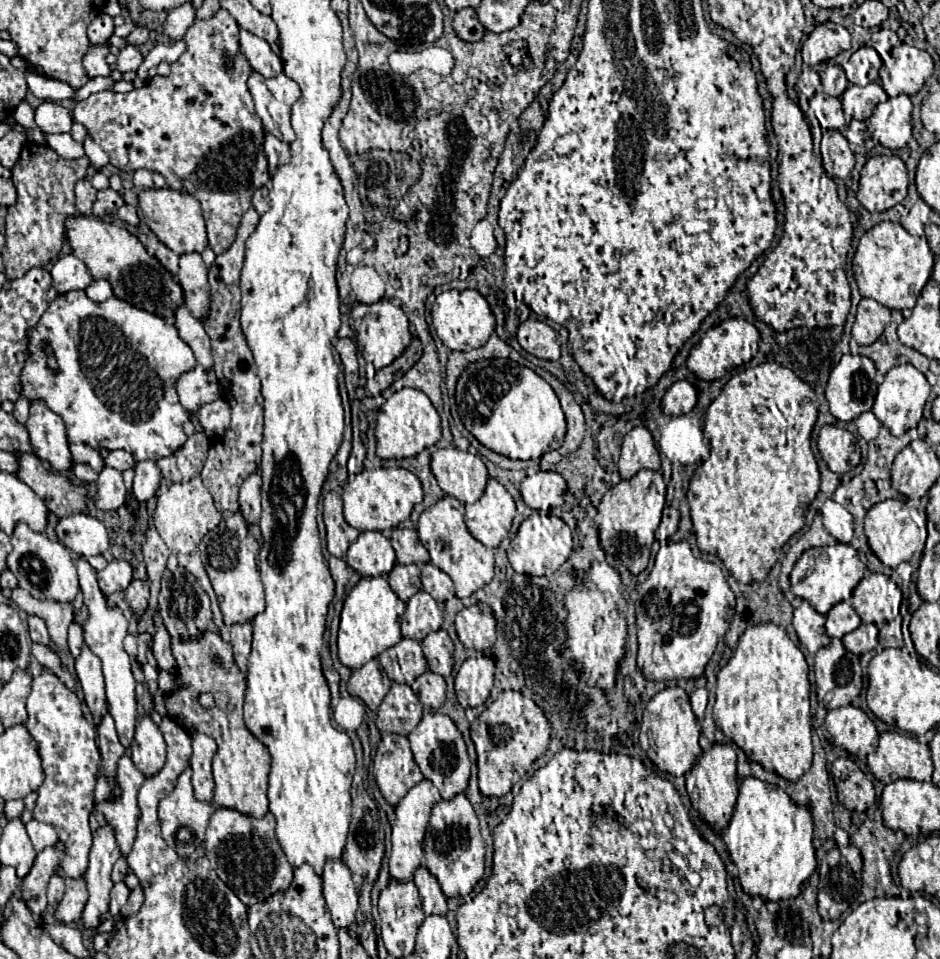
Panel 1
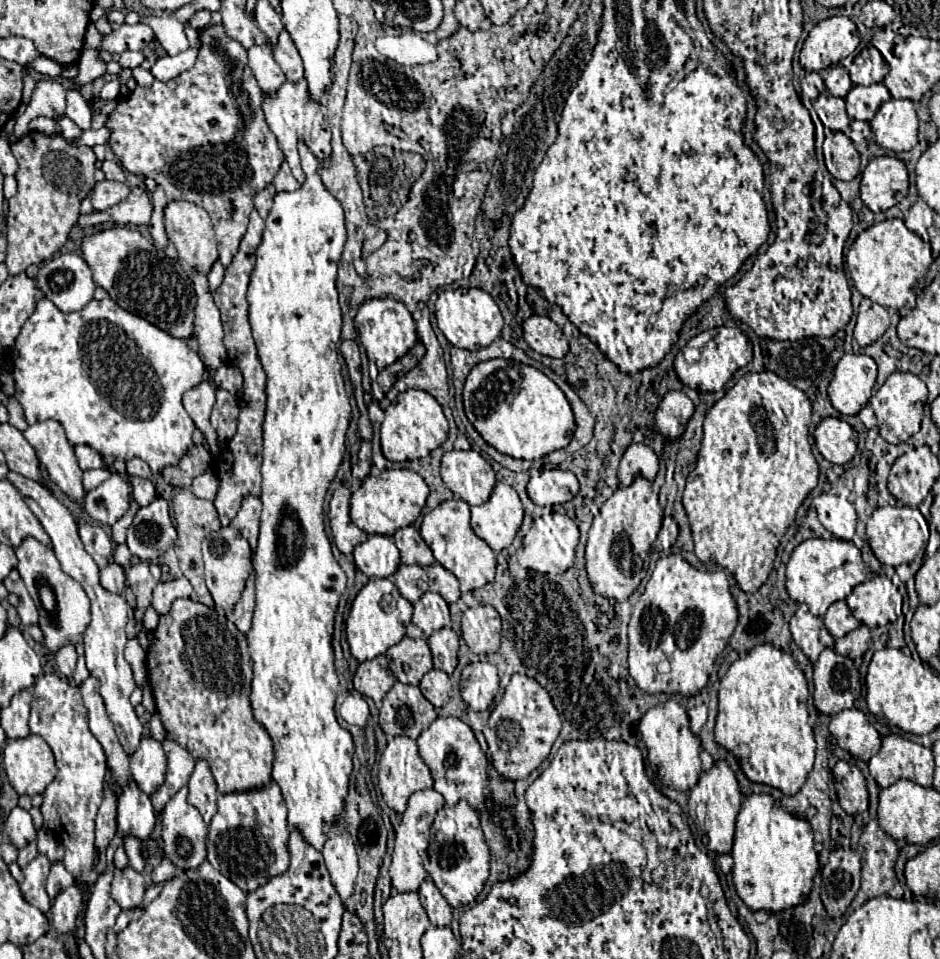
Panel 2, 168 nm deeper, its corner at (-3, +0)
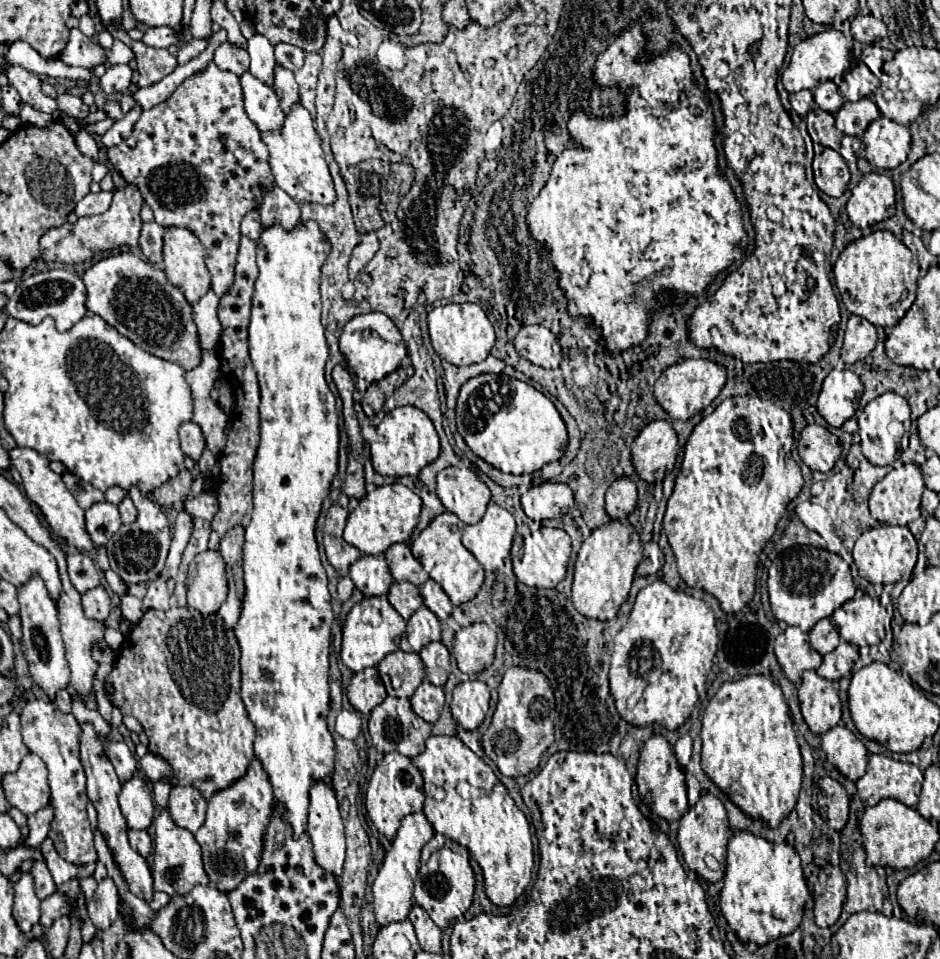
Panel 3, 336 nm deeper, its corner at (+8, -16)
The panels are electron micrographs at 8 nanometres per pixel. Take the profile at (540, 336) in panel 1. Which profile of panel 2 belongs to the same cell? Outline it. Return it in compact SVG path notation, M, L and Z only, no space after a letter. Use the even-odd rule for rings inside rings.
M533 314L523 322L525 342L539 354L563 358L569 352L569 343L562 330L547 316Z

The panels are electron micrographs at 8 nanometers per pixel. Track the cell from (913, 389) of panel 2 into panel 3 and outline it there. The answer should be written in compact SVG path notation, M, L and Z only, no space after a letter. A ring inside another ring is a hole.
M886 392L872 400L860 414L858 414L858 426L860 426L860 446L862 454L876 466L888 466L896 460L898 452L906 448L906 440L910 436L910 404L906 398L898 396L896 392Z

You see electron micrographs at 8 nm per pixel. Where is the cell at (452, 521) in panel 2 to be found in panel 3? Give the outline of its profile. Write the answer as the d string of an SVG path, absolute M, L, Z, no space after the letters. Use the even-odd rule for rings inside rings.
M444 512L436 516L412 542L412 554L416 556L416 560L422 562L430 578L442 586L442 590L448 594L454 606L472 600L484 582L484 568L460 542L462 528L464 524L452 512Z

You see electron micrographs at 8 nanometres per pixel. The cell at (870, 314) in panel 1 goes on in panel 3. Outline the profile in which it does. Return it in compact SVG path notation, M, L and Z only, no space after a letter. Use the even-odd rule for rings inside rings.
M850 316L846 334L844 334L844 346L842 346L842 360L846 364L854 364L858 360L864 360L872 348L876 346L878 334L876 326L860 316Z

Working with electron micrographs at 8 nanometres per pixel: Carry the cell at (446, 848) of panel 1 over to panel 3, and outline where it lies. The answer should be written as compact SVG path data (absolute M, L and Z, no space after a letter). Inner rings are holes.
M434 834L432 840L422 848L422 858L420 858L420 870L418 878L414 880L414 900L418 906L422 906L428 916L434 920L434 924L444 930L450 922L458 920L464 916L464 912L472 904L472 894L474 894L474 872L470 866L470 852L468 848L460 846L458 842Z

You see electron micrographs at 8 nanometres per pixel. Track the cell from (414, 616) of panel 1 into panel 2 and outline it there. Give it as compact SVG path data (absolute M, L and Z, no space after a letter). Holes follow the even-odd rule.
M425 592L413 608L413 620L406 627L406 636L427 640L435 630L451 624L449 606L435 592Z

